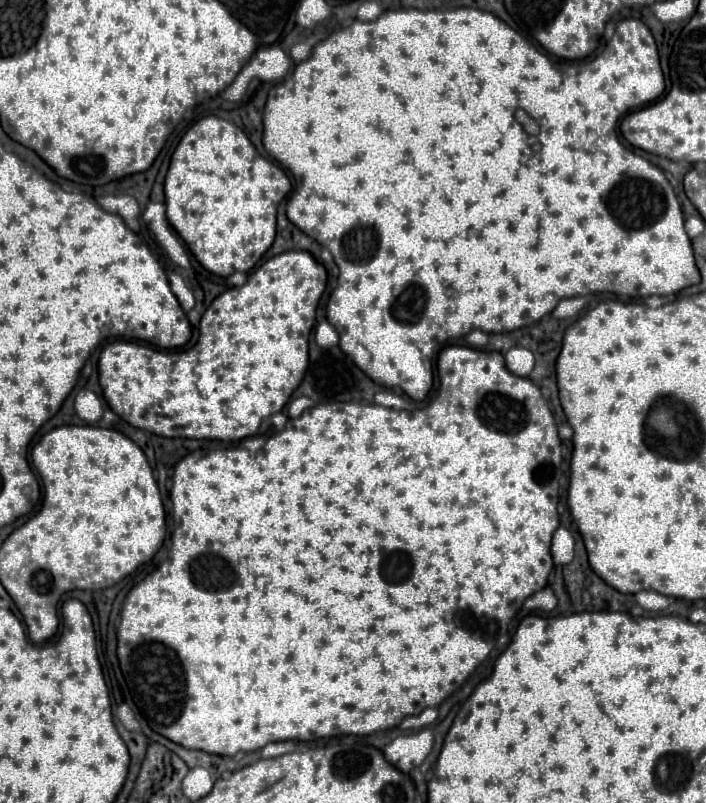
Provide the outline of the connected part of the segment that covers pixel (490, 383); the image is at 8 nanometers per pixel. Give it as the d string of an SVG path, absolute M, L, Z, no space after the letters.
M448 346L444 348L437 359L438 376L440 376L440 390L436 400L424 408L424 410L392 410L384 408L378 404L360 404L354 402L328 402L316 404L308 410L304 410L298 418L290 418L286 422L286 428L274 436L268 438L262 450L256 454L250 454L241 445L232 448L219 448L211 450L196 450L188 456L184 456L172 476L172 518L174 518L174 532L172 532L172 548L168 554L168 562L162 562L152 576L146 576L140 584L136 584L122 606L120 614L120 626L118 626L118 660L120 660L120 670L124 674L124 680L128 684L128 706L132 708L136 720L144 722L150 726L154 732L166 736L168 740L184 746L184 748L194 748L202 750L208 754L218 754L218 756L234 756L236 752L254 752L264 748L270 742L280 742L284 740L315 740L321 738L332 738L347 736L352 734L374 734L380 730L388 730L398 726L406 716L420 714L424 708L430 706L440 706L444 698L448 698L478 666L484 662L484 658L490 654L494 648L494 640L498 632L508 628L508 622L512 616L520 610L522 600L532 596L534 592L546 588L548 574L552 570L552 556L550 556L550 542L554 530L560 526L558 520L558 478L560 478L560 438L558 430L554 424L554 416L548 408L548 402L542 398L540 388L530 380L530 378L520 378L508 372L504 364L504 356L500 352L490 352L490 350L478 350L478 348L468 348L468 346Z

